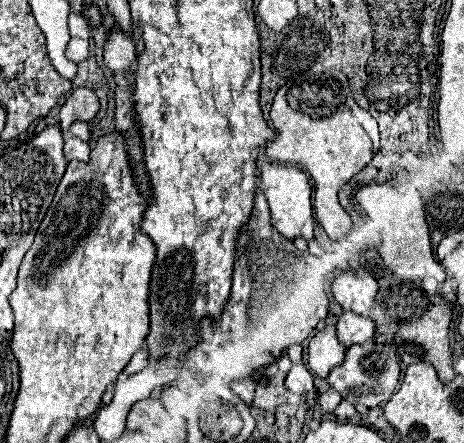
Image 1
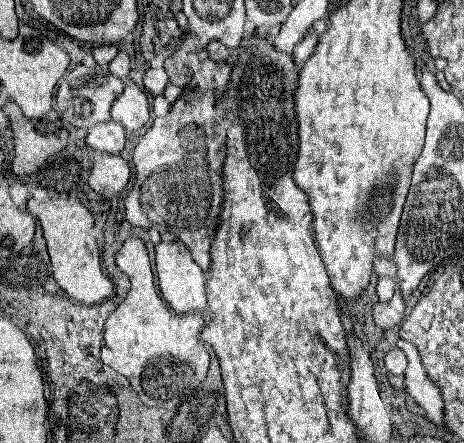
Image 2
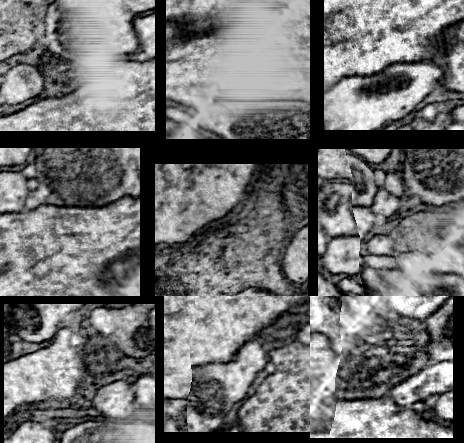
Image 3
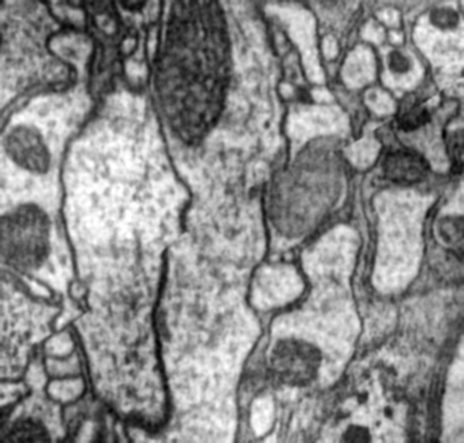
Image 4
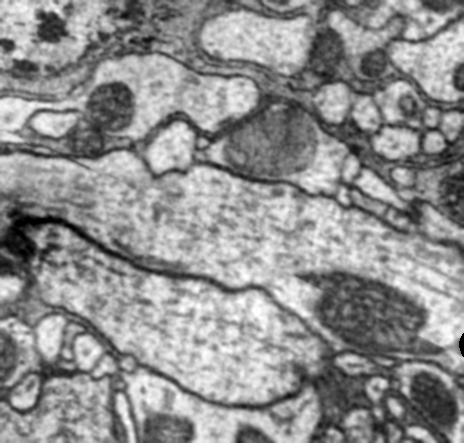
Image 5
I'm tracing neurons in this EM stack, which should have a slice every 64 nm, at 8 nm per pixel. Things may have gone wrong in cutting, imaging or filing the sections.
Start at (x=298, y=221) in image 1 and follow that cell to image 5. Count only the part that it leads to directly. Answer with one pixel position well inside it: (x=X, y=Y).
(x=172, y=147)

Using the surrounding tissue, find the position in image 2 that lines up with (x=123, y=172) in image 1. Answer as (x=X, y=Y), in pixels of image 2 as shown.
(x=335, y=247)

